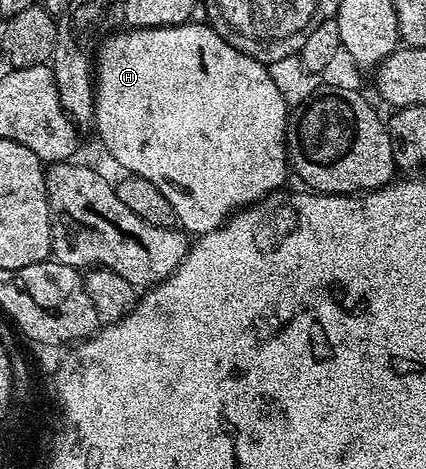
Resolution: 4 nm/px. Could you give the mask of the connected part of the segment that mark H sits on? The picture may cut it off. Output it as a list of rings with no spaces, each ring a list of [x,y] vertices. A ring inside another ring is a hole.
[[[192,20],[182,22],[180,26],[141,26],[138,28],[119,28],[107,35],[99,43],[95,56],[95,120],[93,130],[99,133],[105,149],[111,153],[111,158],[129,174],[136,174],[149,184],[157,184],[169,204],[173,204],[175,221],[188,235],[198,236],[208,234],[223,225],[236,210],[258,202],[267,194],[284,185],[289,178],[289,163],[287,161],[287,115],[289,107],[277,90],[270,72],[264,63],[253,60],[245,52],[233,48],[223,39],[214,25],[206,26],[203,22]]]

